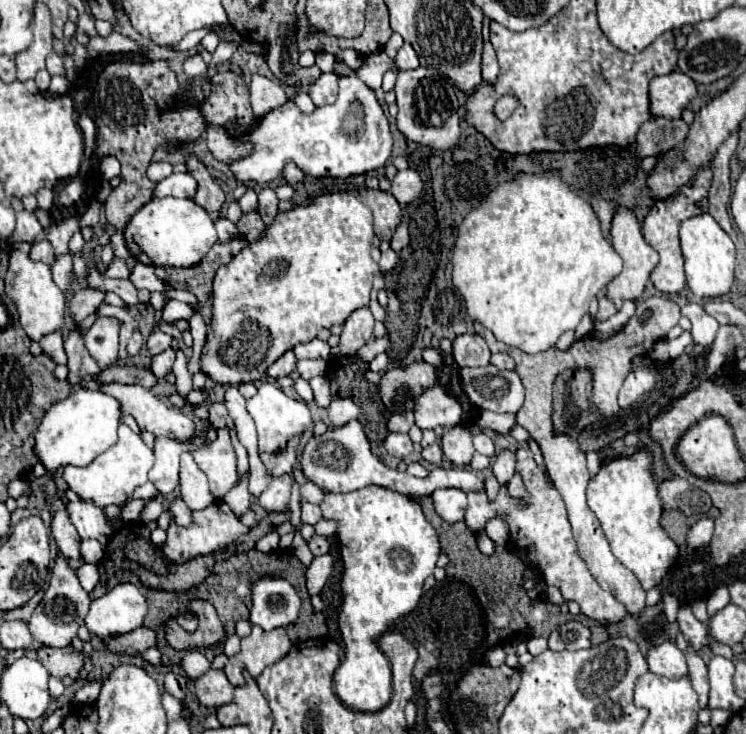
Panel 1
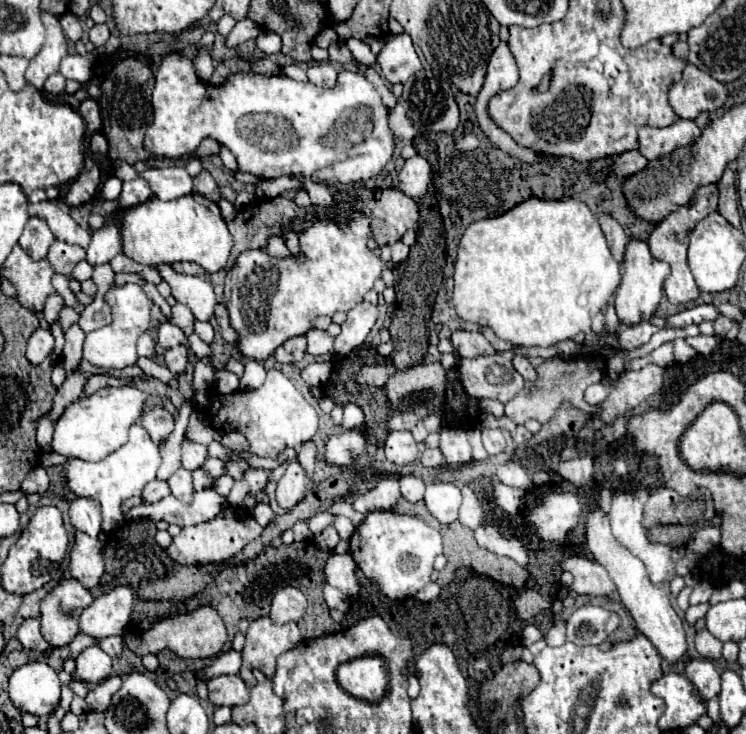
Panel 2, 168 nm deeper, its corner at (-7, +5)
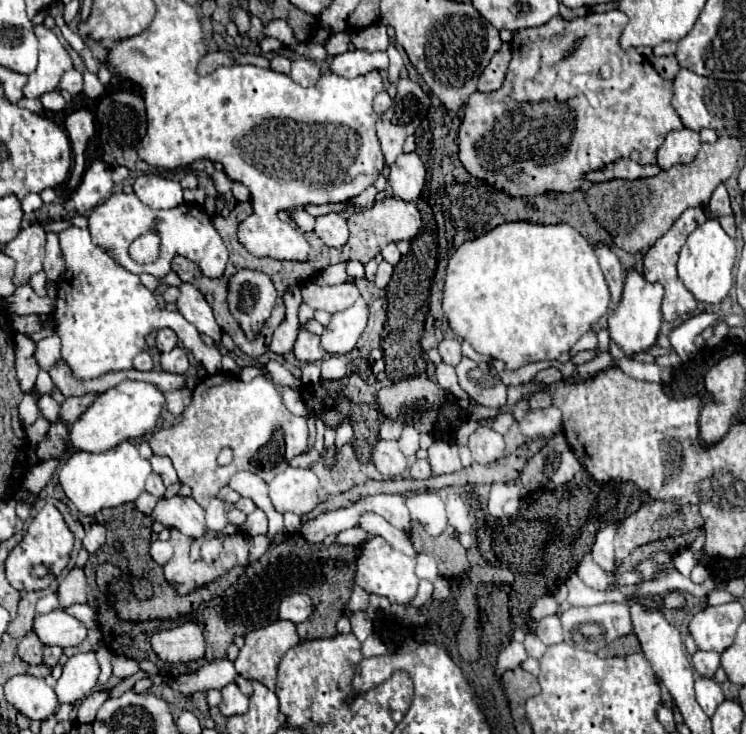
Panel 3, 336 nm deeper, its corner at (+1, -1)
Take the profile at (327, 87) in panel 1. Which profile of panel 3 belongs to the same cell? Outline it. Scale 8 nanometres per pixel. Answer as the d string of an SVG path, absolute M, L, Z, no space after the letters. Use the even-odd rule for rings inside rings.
M296 58L292 62L292 72L290 78L294 82L298 82L300 86L314 86L318 82L318 78L322 76L318 64L314 60L306 60L306 58Z

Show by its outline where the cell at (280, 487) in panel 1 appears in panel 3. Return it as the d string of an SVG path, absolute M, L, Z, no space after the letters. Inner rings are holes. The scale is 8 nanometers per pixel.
M288 466L268 486L272 504L280 514L294 512L298 516L304 516L320 502L316 496L318 478L308 468Z

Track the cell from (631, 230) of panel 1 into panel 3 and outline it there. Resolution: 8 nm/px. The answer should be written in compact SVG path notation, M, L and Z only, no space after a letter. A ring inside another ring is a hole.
M628 270L626 280L624 280L624 290L622 298L616 306L616 310L608 316L608 332L610 338L624 350L626 356L632 356L636 352L646 352L654 342L660 332L660 322L662 322L662 312L660 312L660 302L662 302L664 288L658 282L648 282L642 272L638 270Z

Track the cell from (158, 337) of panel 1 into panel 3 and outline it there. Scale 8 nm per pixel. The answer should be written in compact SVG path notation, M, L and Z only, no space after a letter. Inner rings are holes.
M164 328L164 330L158 332L158 336L156 336L156 348L160 352L170 352L176 346L178 346L178 338L176 338L176 334L170 328Z

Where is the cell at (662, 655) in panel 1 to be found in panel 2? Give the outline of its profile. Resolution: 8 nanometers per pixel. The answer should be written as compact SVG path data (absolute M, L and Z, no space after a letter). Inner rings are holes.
M698 658L698 660L686 662L684 674L692 684L696 684L696 688L704 696L704 700L710 700L720 694L720 674L716 672L716 668L710 660Z

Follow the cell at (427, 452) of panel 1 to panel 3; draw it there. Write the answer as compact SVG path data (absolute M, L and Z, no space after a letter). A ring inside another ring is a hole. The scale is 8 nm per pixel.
M414 460L414 464L410 466L410 476L416 478L416 480L430 478L432 476L432 468L430 468L428 460Z

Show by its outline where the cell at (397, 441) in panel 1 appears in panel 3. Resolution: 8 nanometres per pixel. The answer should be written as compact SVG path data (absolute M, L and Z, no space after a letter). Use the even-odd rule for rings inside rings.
M378 440L372 452L372 462L384 476L400 476L408 466L406 456L394 440Z

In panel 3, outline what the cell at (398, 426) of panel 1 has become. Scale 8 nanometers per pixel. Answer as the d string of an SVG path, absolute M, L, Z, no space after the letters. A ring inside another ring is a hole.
M384 420L380 426L380 438L384 440L398 440L402 434L402 424L396 420Z

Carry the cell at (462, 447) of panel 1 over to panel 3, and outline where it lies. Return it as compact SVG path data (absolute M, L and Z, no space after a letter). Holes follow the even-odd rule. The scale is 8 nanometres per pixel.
M436 440L428 448L428 462L432 466L432 474L436 474L436 476L462 470L458 446L454 442L446 442L446 440Z

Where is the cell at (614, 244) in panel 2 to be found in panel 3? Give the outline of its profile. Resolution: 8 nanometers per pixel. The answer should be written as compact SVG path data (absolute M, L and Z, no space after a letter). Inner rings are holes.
M596 244L596 256L600 262L600 268L604 272L604 278L610 286L610 294L612 294L612 302L618 304L620 296L622 296L622 286L624 286L624 270L620 266L618 256L612 252L610 246L606 244Z

